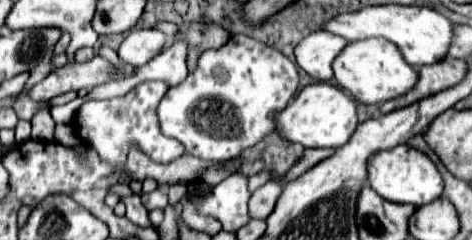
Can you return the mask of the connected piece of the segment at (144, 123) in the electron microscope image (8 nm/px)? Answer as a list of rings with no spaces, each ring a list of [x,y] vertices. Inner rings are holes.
[[[143,82],[133,92],[121,98],[89,100],[75,114],[75,130],[83,142],[91,142],[97,148],[101,158],[105,158],[107,162],[113,162],[119,168],[123,168],[131,144],[139,144],[139,148],[145,154],[149,154],[149,158],[153,158],[155,162],[171,162],[179,158],[185,150],[181,142],[161,132],[157,106],[161,98],[165,96],[165,92],[167,92],[167,86],[163,82]]]

